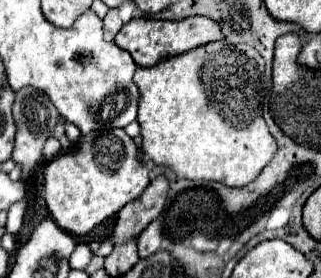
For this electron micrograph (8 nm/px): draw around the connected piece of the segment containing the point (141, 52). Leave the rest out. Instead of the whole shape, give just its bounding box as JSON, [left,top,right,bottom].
[115,17,225,67]

